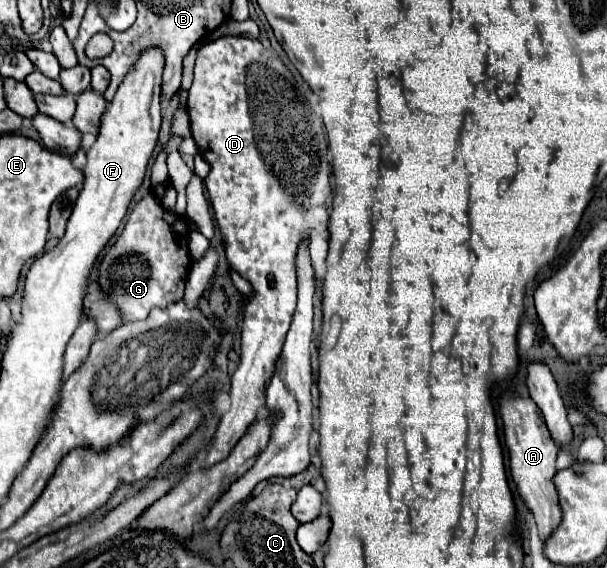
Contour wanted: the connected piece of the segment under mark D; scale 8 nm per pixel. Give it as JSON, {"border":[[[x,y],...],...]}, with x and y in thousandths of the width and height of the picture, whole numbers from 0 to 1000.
{"border":[[[366,65],[333,79],[323,100],[320,146],[310,160],[306,192],[326,266],[346,287],[346,305],[336,315],[336,326],[343,333],[353,382],[366,414],[372,460],[382,477],[395,481],[418,505],[418,523],[409,526],[402,540],[395,643],[382,660],[379,688],[382,713],[362,734],[349,787],[336,808],[336,819],[349,822],[353,815],[376,805],[379,790],[386,790],[412,745],[428,731],[428,720],[435,720],[435,688],[465,618],[468,593],[488,540],[484,456],[491,445],[491,428],[498,428],[498,414],[504,414],[504,424],[514,417],[540,421],[547,298],[530,217],[517,213],[501,167],[491,160],[488,143],[465,104],[448,86],[435,86],[425,69]]]}

